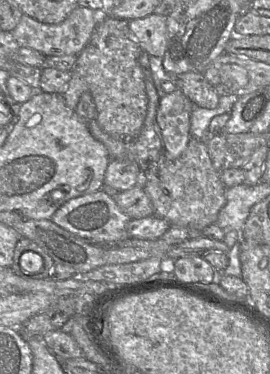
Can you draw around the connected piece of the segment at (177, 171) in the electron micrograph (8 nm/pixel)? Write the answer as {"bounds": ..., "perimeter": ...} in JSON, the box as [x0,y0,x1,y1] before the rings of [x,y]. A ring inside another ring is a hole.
{"bounds":[141,137,226,234],"perimeter":[[[191,137],[184,152],[177,158],[165,155],[153,161],[143,171],[141,184],[154,207],[154,215],[171,225],[190,228],[201,234],[207,226],[216,223],[220,210],[226,203],[226,186],[210,159],[206,141]]]}

